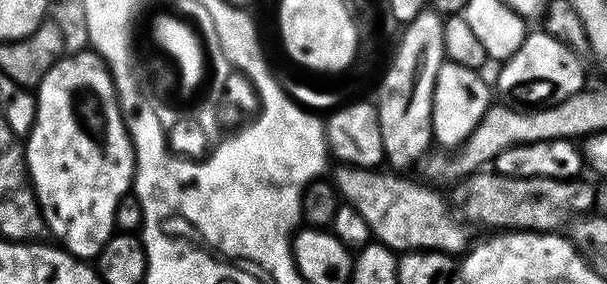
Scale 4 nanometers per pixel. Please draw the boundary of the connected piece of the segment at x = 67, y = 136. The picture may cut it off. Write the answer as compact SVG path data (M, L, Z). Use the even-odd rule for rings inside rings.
M86 51L64 55L37 85L37 118L25 137L25 172L35 197L39 199L44 225L56 236L54 239L71 255L90 261L98 257L105 242L109 242L116 231L115 215L119 212L119 203L126 192L128 195L132 191L137 169L135 148L127 135L127 125L119 128L119 122L125 116L119 111L111 71L98 52ZM79 96L87 96L87 108L75 116L71 104L75 104Z

